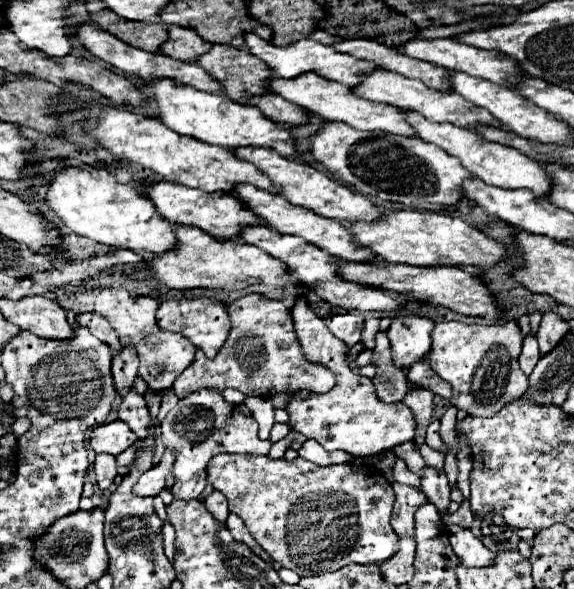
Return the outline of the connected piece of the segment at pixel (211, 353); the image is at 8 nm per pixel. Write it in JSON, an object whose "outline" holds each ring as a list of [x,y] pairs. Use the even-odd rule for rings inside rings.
{"outline":[[[182,298],[182,300],[164,300],[156,312],[158,326],[170,332],[184,334],[196,348],[200,348],[208,358],[214,358],[220,346],[226,342],[230,332],[230,316],[222,302],[212,298]]]}

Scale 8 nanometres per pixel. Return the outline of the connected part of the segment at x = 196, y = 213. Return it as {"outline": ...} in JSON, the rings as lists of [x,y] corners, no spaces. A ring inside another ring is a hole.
{"outline":[[[156,182],[156,184],[146,184],[142,190],[156,210],[162,214],[162,218],[176,222],[176,224],[186,224],[186,226],[198,226],[200,230],[212,234],[214,238],[234,238],[238,230],[244,226],[252,224],[262,224],[244,204],[240,204],[232,194],[228,192],[202,192],[194,188],[186,188],[176,182]]]}

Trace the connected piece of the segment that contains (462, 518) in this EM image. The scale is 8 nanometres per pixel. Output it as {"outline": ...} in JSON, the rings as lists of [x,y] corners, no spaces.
{"outline":[[[462,500],[458,512],[451,514],[443,514],[440,516],[441,521],[445,525],[458,524],[462,528],[470,528],[472,526],[472,510],[470,510],[470,502]]]}

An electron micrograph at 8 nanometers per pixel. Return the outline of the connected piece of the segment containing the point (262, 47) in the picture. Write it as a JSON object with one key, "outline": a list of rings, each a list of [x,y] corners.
{"outline":[[[246,32],[244,34],[244,42],[246,42],[250,54],[254,54],[260,60],[264,60],[268,70],[276,78],[296,78],[298,74],[304,74],[304,72],[316,72],[318,76],[334,80],[334,82],[340,82],[344,86],[356,86],[356,82],[360,82],[360,78],[364,78],[364,74],[376,70],[376,66],[372,66],[370,62],[358,60],[358,58],[348,56],[348,54],[340,54],[332,46],[324,46],[324,44],[314,42],[310,38],[302,38],[302,40],[294,42],[294,44],[278,48],[278,46],[274,46],[268,40],[262,40],[260,36],[256,36],[252,32]]]}

